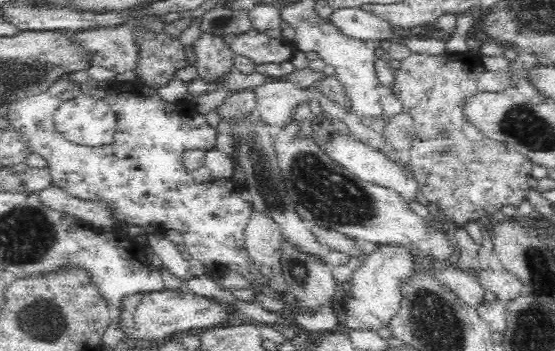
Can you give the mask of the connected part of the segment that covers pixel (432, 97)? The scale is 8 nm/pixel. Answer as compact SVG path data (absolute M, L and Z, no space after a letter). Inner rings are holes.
M470 51L446 52L438 56L411 53L401 60L400 69L395 71L393 94L402 103L403 112L408 113L414 123L415 138L406 157L417 180L420 196L425 202L436 204L457 226L477 219L488 220L493 212L498 212L507 204L517 207L531 189L528 178L533 162L506 143L487 139L463 114L468 98L481 92L506 90L510 82L510 74L486 70L480 57Z

